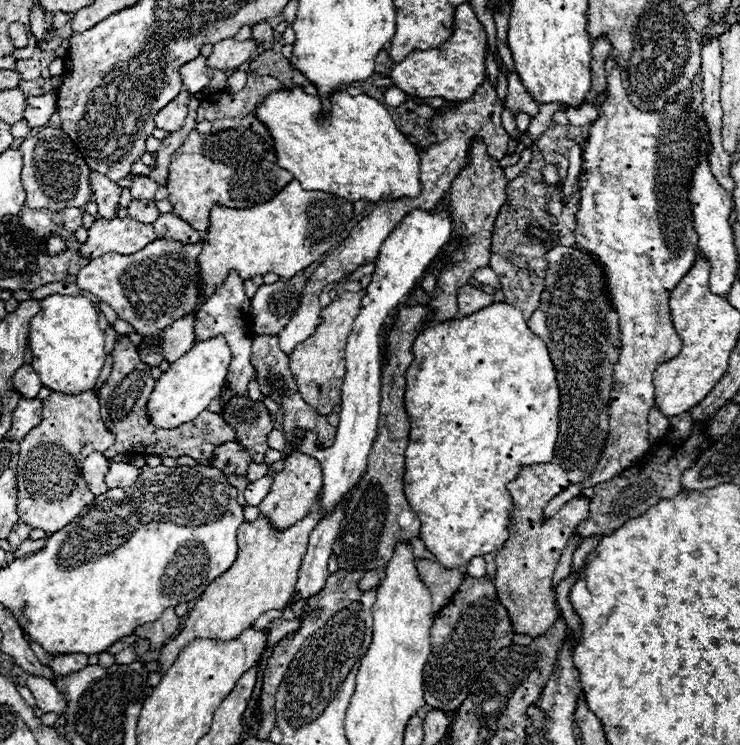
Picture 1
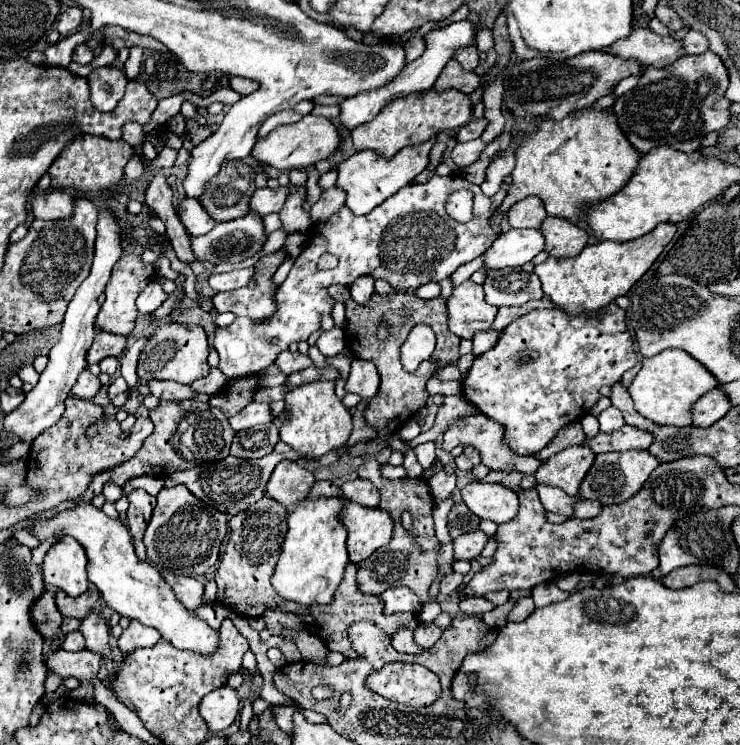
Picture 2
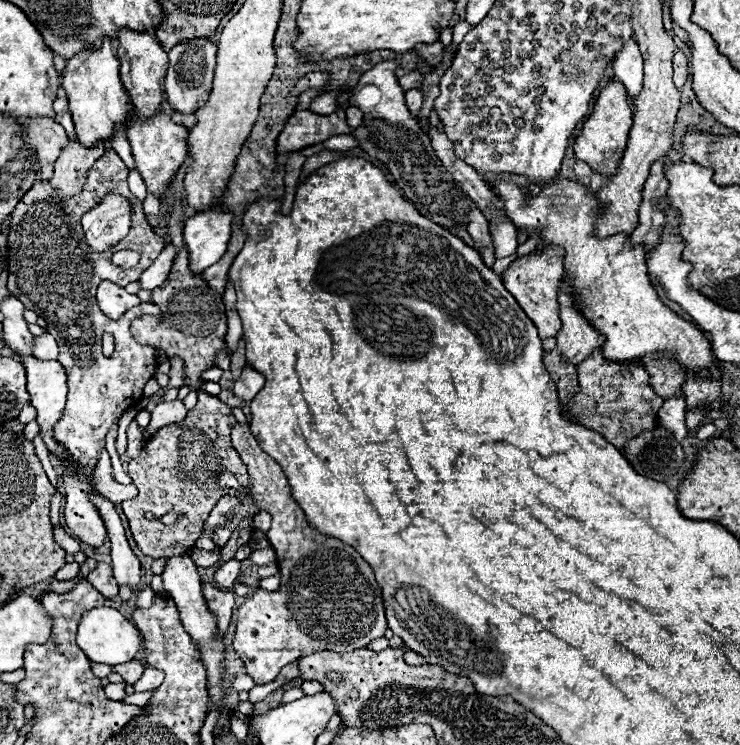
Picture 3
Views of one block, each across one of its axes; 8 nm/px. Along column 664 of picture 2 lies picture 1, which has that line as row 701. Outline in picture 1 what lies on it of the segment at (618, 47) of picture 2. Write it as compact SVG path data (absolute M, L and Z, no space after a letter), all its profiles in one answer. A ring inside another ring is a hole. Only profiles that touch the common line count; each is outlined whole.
M28 676L26 686L30 688L30 692L36 698L36 706L44 712L56 712L62 714L66 708L66 700L64 696L56 690L56 686L52 684L52 680L42 678L42 676Z

